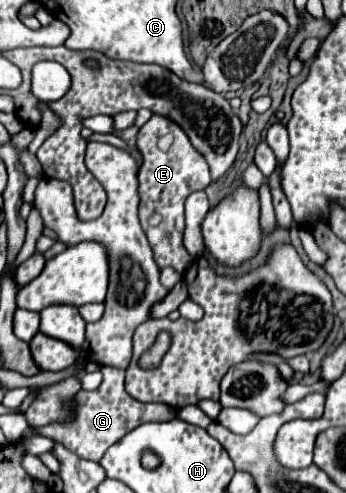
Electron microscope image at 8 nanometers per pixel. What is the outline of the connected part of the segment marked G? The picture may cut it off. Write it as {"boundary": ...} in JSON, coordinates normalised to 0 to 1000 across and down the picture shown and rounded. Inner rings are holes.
{"boundary":[[[295,742],[295,779],[266,791],[231,791],[208,807],[208,824],[191,832],[197,848],[191,856],[156,856],[127,868],[104,868],[110,880],[127,880],[139,888],[168,888],[197,913],[208,913],[220,925],[237,925],[251,933],[286,937],[301,925],[301,917],[335,901],[353,884],[364,884],[376,872],[416,856],[474,856],[509,844],[509,832],[497,832],[480,819],[410,819],[387,811],[364,791],[358,791],[358,751],[324,746],[324,742]]]}

